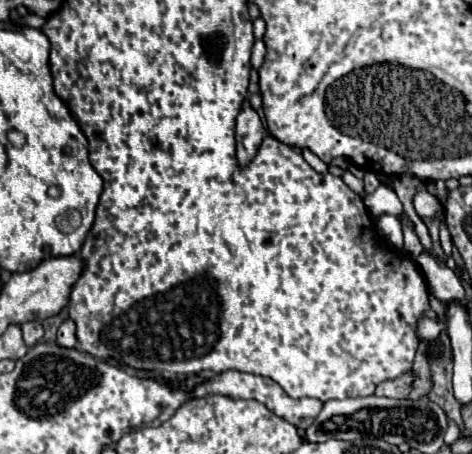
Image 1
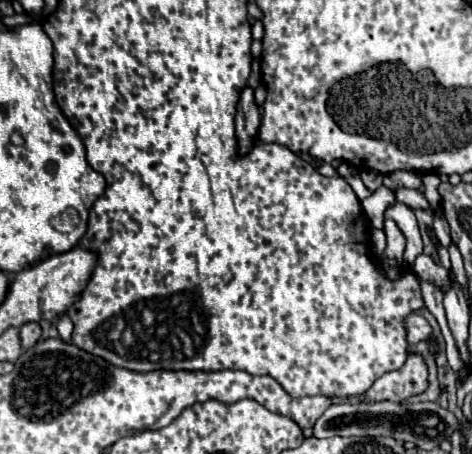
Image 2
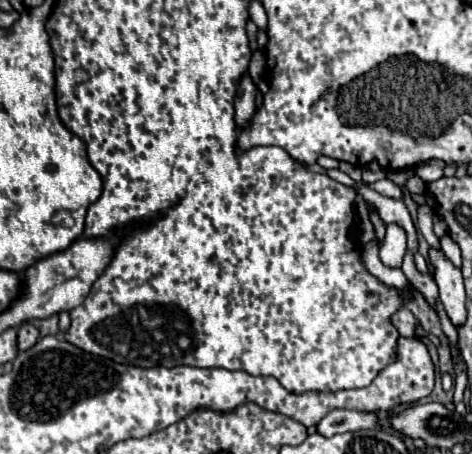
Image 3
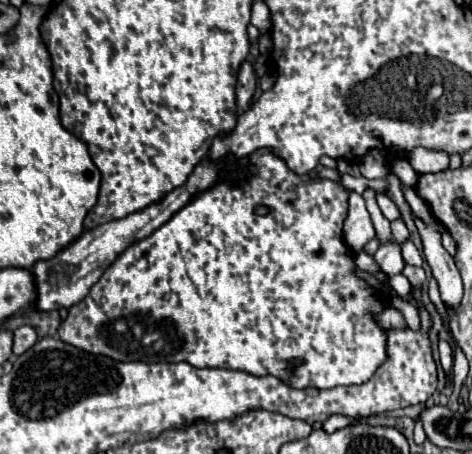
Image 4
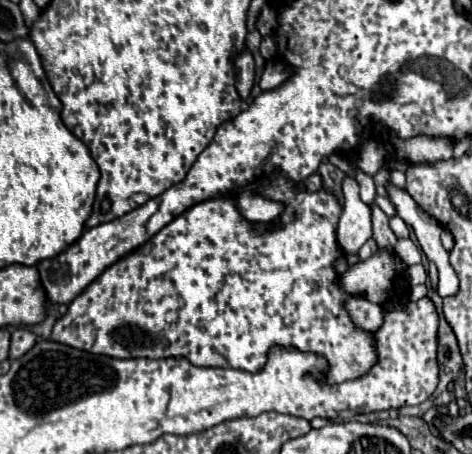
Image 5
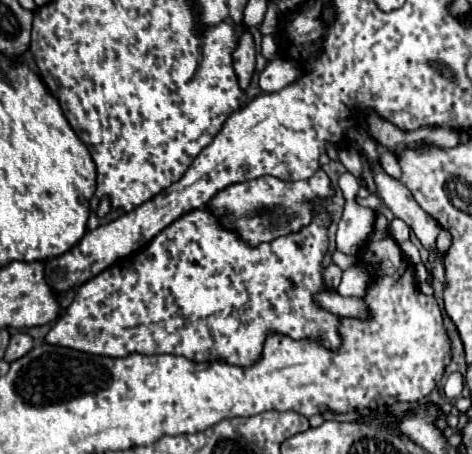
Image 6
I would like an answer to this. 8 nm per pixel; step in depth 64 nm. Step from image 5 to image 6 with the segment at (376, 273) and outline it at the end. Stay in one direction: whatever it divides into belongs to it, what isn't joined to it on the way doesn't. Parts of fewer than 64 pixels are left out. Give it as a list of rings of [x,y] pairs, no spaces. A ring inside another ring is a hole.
[[[354,264],[342,272],[342,282],[338,286],[338,294],[342,296],[364,296],[364,288],[368,288],[368,268],[364,264]]]

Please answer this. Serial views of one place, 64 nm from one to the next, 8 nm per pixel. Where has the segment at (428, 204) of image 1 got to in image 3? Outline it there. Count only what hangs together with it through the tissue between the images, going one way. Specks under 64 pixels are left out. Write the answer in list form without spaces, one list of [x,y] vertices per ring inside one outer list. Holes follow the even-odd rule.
[[[384,178],[384,180],[378,180],[378,182],[374,182],[374,184],[370,184],[376,192],[380,192],[382,196],[388,196],[388,198],[402,198],[404,196],[404,190],[400,188],[400,186],[396,186],[392,180],[388,180],[388,178]]]

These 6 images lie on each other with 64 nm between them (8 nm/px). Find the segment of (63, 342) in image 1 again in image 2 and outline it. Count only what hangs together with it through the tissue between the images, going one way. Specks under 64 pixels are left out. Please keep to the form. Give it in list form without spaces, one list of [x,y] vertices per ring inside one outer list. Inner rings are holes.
[[[66,314],[58,320],[58,334],[64,342],[72,342],[72,320]]]

